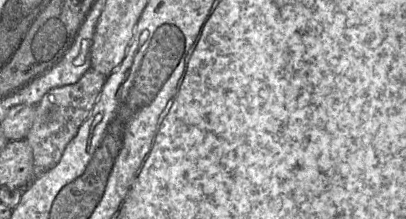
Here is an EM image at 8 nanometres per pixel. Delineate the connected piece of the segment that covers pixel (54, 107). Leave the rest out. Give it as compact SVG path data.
M90 69L78 82L48 91L35 106L33 124L25 137L34 158L34 178L51 170L60 161L68 143L90 116L107 77Z

